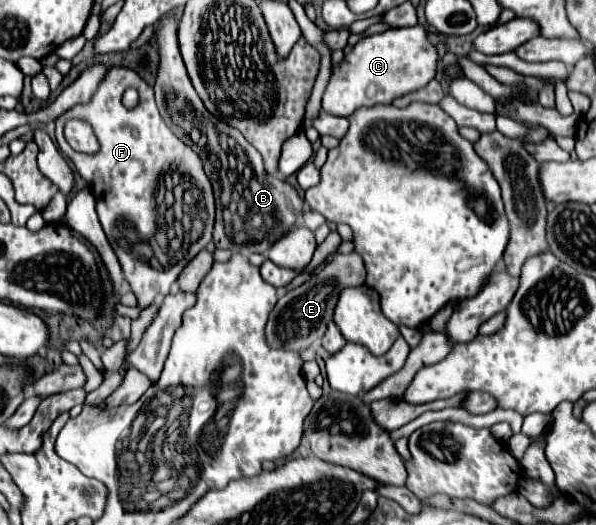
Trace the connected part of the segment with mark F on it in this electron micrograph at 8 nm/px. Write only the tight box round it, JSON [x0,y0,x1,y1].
[55,67,215,307]

